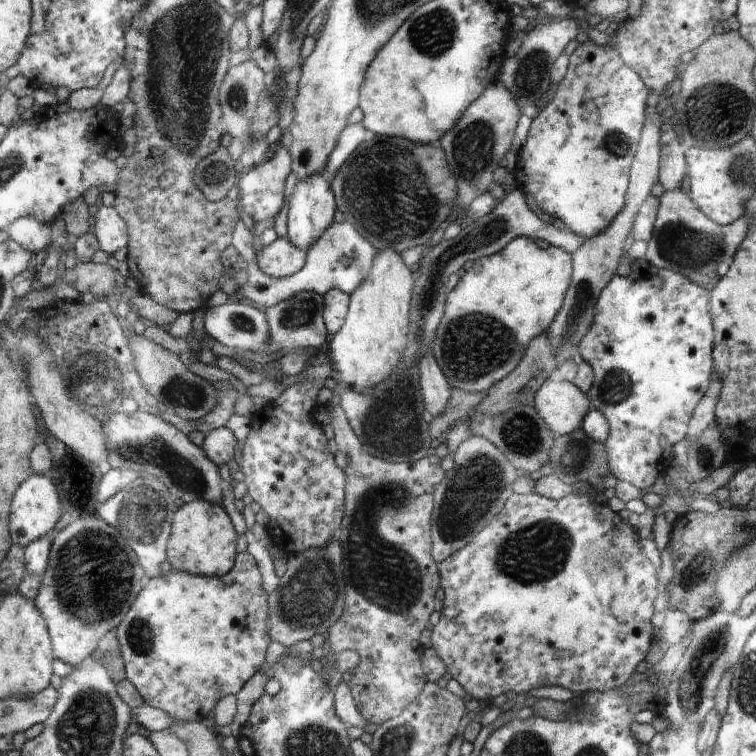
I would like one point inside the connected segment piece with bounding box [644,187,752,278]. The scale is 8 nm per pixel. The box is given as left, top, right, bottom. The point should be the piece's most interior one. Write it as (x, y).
(685, 239)

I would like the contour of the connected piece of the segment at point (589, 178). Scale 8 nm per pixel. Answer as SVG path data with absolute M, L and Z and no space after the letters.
M585 40L569 55L566 76L558 83L552 100L534 116L527 141L520 149L518 181L523 193L530 194L550 217L560 218L570 231L586 239L608 229L614 222L612 218L625 208L624 194L630 190L628 172L646 122L646 87L618 50Z

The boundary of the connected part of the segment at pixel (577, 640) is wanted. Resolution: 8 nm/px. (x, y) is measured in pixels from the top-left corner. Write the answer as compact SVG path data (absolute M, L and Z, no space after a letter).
M587 490L567 494L564 500L548 500L536 493L521 495L513 492L512 498L507 501L504 514L500 514L500 518L492 518L492 526L488 526L488 530L482 530L476 542L470 541L463 549L440 563L440 586L445 598L443 608L431 629L431 649L442 659L448 677L457 680L480 703L489 702L499 694L524 693L541 686L563 686L566 690L586 694L590 691L620 688L632 676L636 666L646 658L652 646L652 614L656 598L656 570L644 556L632 524Z

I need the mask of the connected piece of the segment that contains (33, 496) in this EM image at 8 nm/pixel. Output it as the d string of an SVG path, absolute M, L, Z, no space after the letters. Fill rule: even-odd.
M34 476L28 480L16 494L14 514L12 514L12 536L16 544L28 548L33 542L54 534L60 518L62 518L62 500L56 488L56 482L48 476Z

